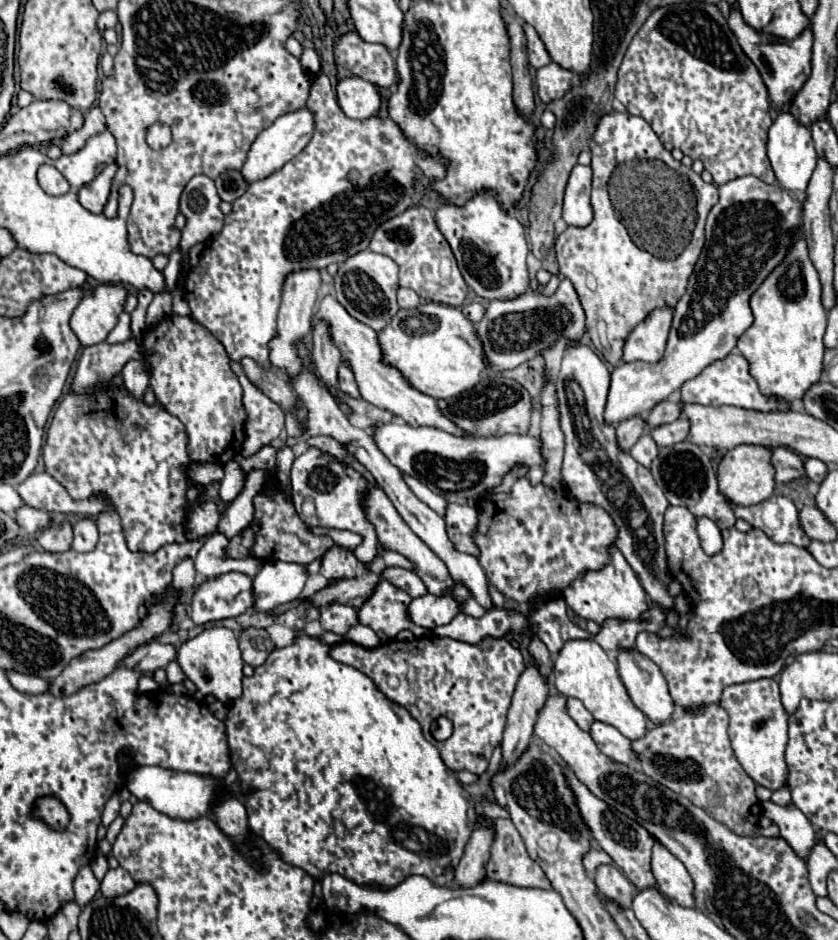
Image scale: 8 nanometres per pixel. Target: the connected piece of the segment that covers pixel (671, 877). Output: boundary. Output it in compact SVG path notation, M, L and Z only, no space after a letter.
M655 842L651 854L651 868L659 890L681 906L693 906L693 880L685 866L661 844Z

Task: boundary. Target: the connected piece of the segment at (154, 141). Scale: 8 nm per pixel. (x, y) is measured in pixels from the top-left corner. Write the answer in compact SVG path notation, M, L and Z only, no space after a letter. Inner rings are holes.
M153 124L147 132L147 142L153 150L161 150L171 142L171 130L165 124Z

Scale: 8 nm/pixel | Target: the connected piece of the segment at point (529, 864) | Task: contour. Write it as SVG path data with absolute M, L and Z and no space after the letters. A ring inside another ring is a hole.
M499 818L499 820L493 820L493 824L497 824L497 840L493 842L493 852L487 864L487 878L507 882L513 886L523 886L523 888L551 888L541 866L529 858L525 844L521 840L521 834L513 826L513 822Z

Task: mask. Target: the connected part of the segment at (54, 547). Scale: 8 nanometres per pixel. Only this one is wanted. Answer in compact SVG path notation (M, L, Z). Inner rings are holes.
M61 522L57 526L49 526L37 538L37 542L47 552L65 552L65 550L71 550L71 540L73 540L73 526L69 522Z

